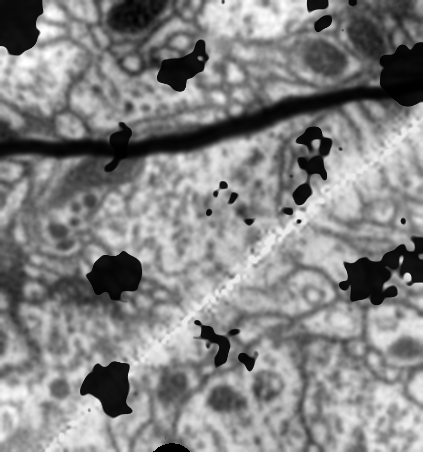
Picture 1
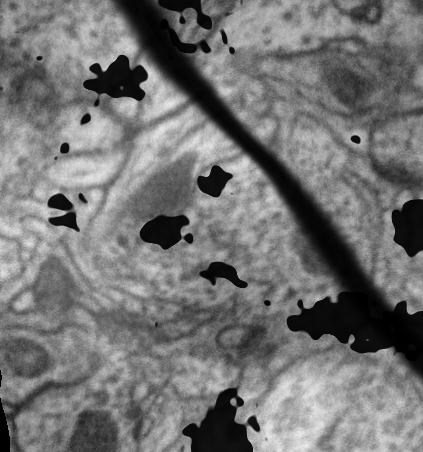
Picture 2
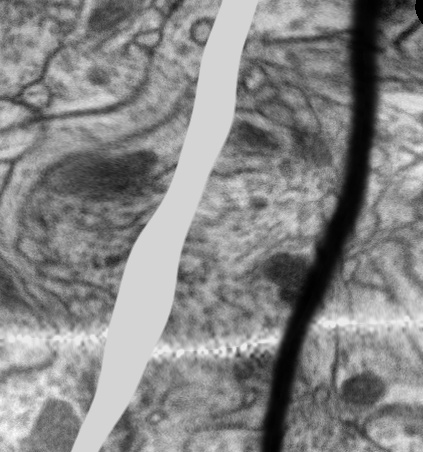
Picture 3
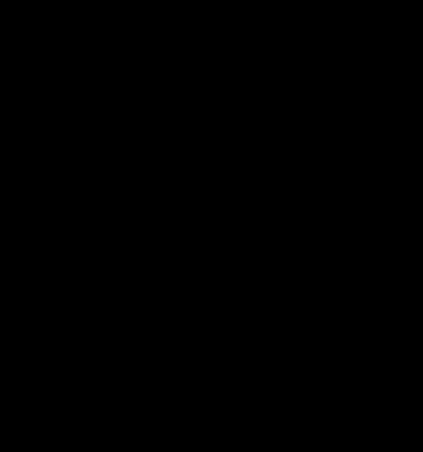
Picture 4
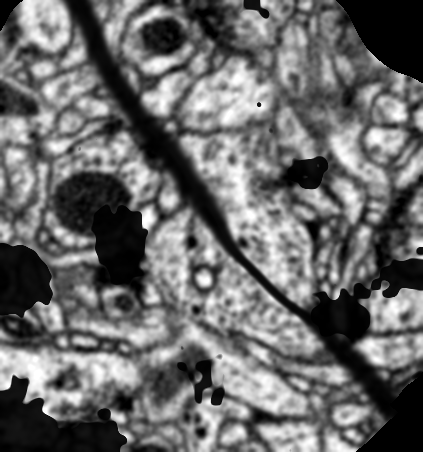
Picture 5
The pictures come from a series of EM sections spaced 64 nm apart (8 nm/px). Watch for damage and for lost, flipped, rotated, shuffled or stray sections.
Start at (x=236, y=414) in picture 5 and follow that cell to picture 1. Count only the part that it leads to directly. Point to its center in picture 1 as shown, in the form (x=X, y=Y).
(x=108, y=98)

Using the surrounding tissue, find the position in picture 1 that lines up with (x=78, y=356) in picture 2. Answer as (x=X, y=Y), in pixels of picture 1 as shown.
(x=36, y=338)

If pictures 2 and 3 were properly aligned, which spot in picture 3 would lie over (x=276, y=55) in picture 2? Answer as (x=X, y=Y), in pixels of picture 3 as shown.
(x=262, y=39)

